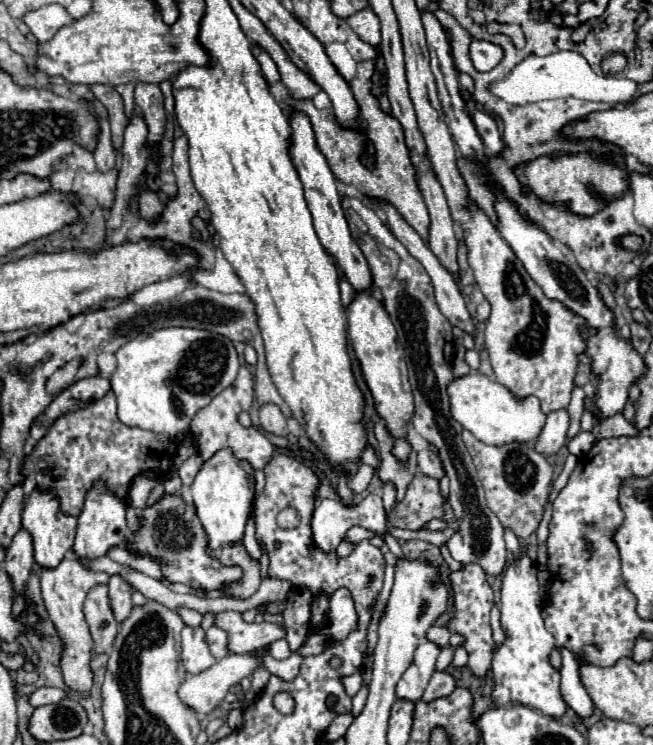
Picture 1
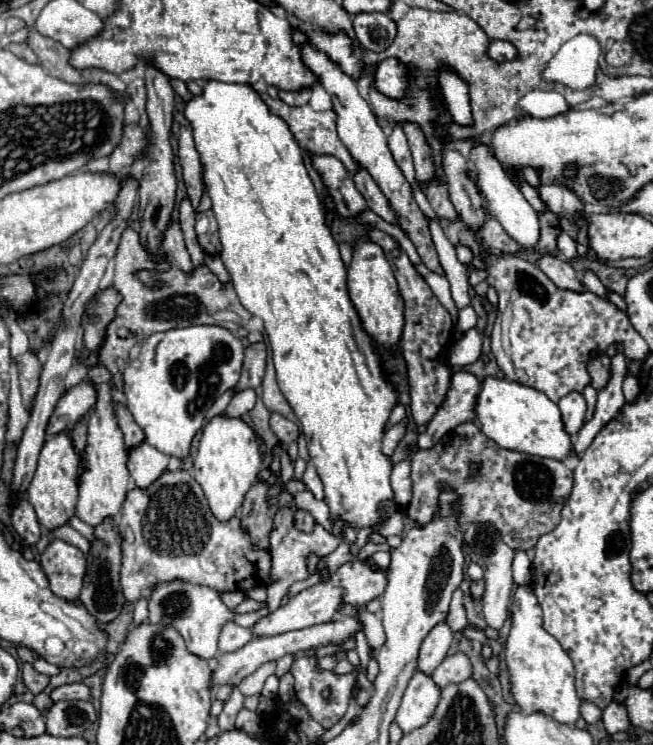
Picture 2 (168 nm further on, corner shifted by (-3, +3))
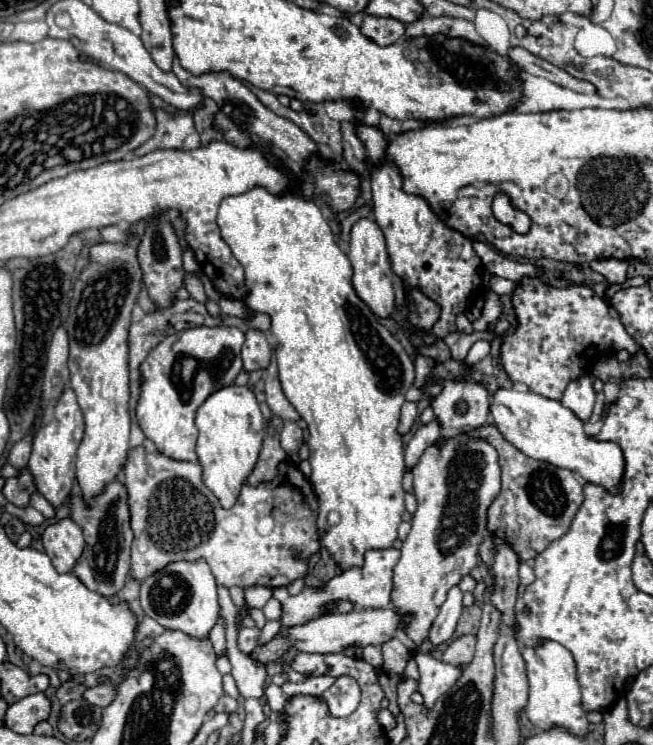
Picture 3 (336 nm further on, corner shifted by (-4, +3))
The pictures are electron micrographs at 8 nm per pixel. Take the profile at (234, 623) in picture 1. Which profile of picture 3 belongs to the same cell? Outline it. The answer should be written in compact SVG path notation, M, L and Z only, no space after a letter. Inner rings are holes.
M370 549L364 553L364 563L360 567L344 569L340 575L334 575L320 587L304 587L298 595L290 595L286 587L274 589L274 597L282 605L280 623L284 627L304 625L312 619L318 619L326 613L336 611L336 601L350 601L362 609L384 609L390 605L390 591L392 591L392 567L400 557L398 549Z

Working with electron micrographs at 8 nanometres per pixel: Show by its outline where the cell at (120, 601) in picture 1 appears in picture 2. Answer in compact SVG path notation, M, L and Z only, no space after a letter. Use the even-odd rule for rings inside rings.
M187 469L165 471L149 487L127 491L119 515L119 531L123 535L121 587L131 603L149 597L157 583L173 579L209 585L219 593L245 593L251 587L265 587L273 581L269 549L255 549L237 515L225 523L217 521L199 483Z

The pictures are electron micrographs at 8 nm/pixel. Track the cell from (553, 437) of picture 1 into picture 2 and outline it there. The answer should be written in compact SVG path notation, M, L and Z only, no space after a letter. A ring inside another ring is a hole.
M573 391L573 393L565 395L557 405L559 405L559 409L561 409L565 429L567 429L571 435L575 435L575 433L581 429L583 421L585 421L587 403L585 403L583 395L577 393L577 391Z

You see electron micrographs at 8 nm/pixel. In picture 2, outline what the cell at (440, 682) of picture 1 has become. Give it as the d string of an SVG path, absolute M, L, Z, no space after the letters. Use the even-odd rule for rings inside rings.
M463 651L455 655L447 655L433 671L433 679L439 687L445 687L449 683L461 683L469 677L471 677L471 661Z

